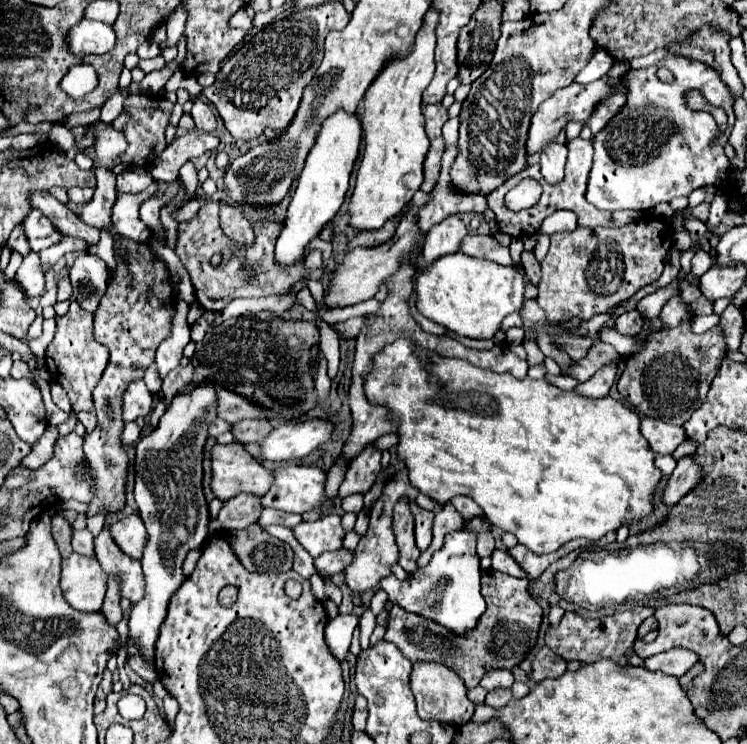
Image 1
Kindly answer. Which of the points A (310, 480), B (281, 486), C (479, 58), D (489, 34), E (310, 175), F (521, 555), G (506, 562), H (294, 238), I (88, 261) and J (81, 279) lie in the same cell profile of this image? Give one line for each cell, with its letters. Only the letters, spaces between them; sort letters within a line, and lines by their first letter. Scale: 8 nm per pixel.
A B
C D
E H
F
G
I J

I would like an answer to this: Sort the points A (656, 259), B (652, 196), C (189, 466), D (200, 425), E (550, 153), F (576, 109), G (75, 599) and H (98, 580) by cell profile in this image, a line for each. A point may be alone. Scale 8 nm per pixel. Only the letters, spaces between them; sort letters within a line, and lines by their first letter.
A
B
C D
E
F
G H

